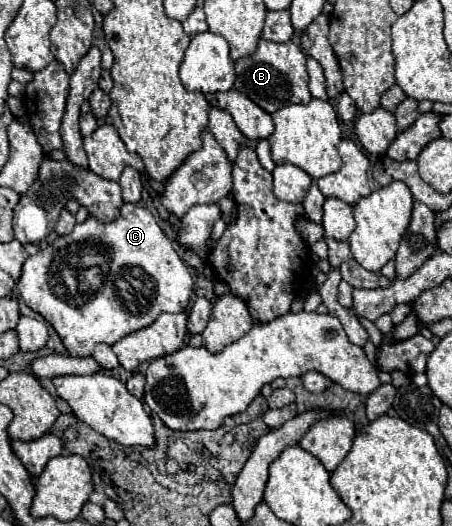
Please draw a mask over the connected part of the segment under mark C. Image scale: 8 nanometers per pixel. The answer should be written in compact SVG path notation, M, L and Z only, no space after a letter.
M122 204L122 214L118 220L114 222L108 222L108 224L102 224L98 222L96 218L88 218L86 222L82 224L76 224L74 230L66 236L58 236L50 246L46 246L44 250L40 250L36 256L30 256L26 262L24 262L24 268L22 268L22 278L18 282L18 292L20 292L20 298L24 300L24 304L28 308L32 308L34 312L42 314L56 330L56 334L60 336L62 344L66 346L68 354L70 356L78 356L78 358L86 358L94 352L94 346L104 342L104 344L116 344L120 338L128 336L130 332L136 332L136 330L142 330L146 326L150 326L162 312L184 312L188 308L188 302L190 302L190 296L194 292L194 280L192 280L192 274L188 270L188 266L184 264L184 260L176 254L176 250L172 248L172 242L166 238L166 234L162 232L162 228L156 224L154 216L150 210L142 208L142 206L136 206L136 204Z

